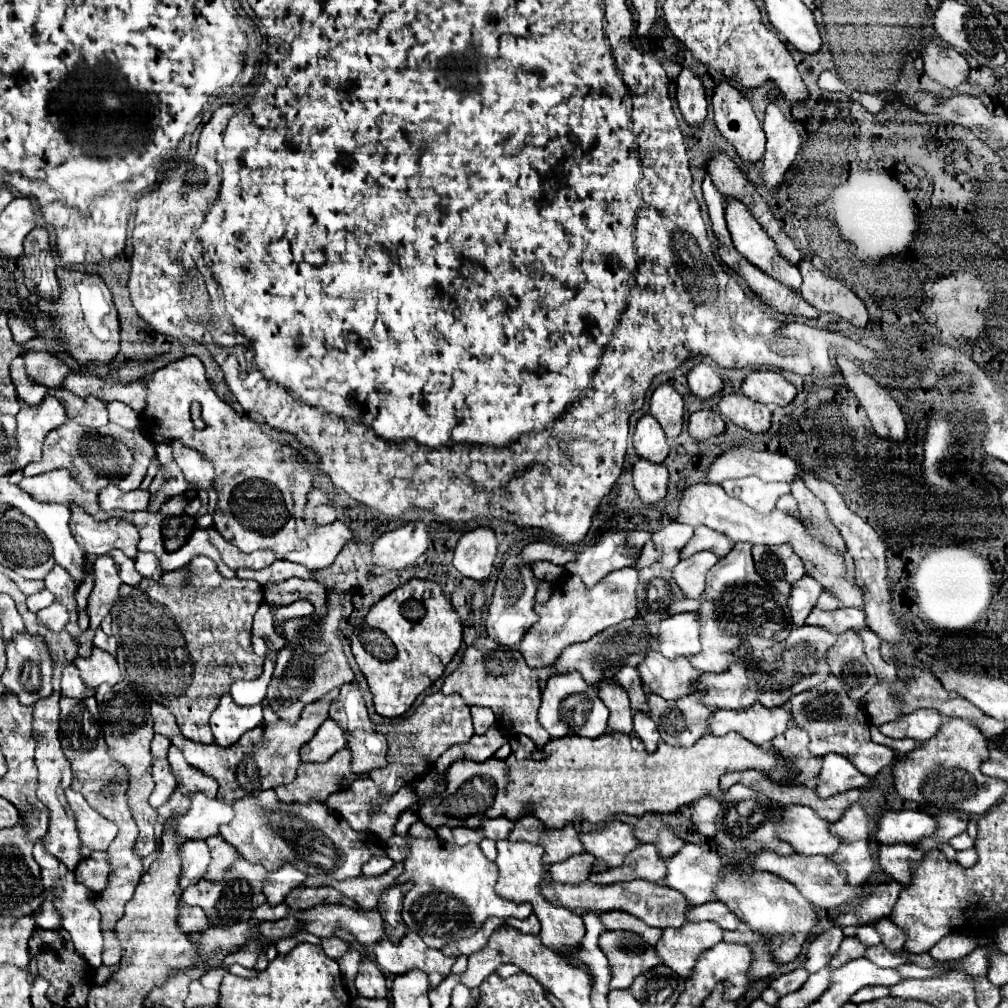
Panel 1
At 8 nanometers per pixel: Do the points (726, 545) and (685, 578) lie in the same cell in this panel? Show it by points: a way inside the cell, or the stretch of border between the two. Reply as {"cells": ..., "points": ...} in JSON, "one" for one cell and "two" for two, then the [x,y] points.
{"cells":"two","points":[[681,559],[689,558],[701,551],[713,552],[716,556],[719,556],[719,559]]}

